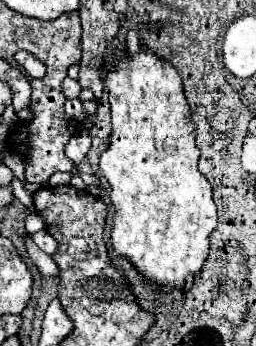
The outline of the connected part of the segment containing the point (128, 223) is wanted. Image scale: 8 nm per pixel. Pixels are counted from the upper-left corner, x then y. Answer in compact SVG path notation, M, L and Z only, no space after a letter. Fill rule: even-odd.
M140 47L138 55L126 55L126 59L118 55L118 65L108 73L106 87L110 93L112 133L108 149L100 155L100 171L112 189L110 199L116 209L112 249L132 263L144 277L150 293L182 291L188 277L196 277L202 271L208 257L208 237L216 229L218 215L212 201L212 185L196 167L200 151L194 143L194 125L188 119L190 107L182 91L180 75L170 63L158 59L146 47Z

